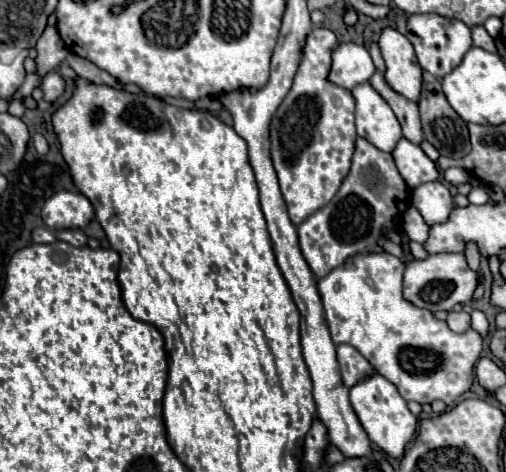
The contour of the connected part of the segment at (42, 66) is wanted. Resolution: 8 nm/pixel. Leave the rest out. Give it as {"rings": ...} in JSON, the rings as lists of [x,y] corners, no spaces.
{"rings":[[[47,25],[43,31],[41,39],[37,41],[37,73],[43,77],[45,73],[53,71],[65,57],[67,57],[67,47],[57,31],[55,25]]]}

